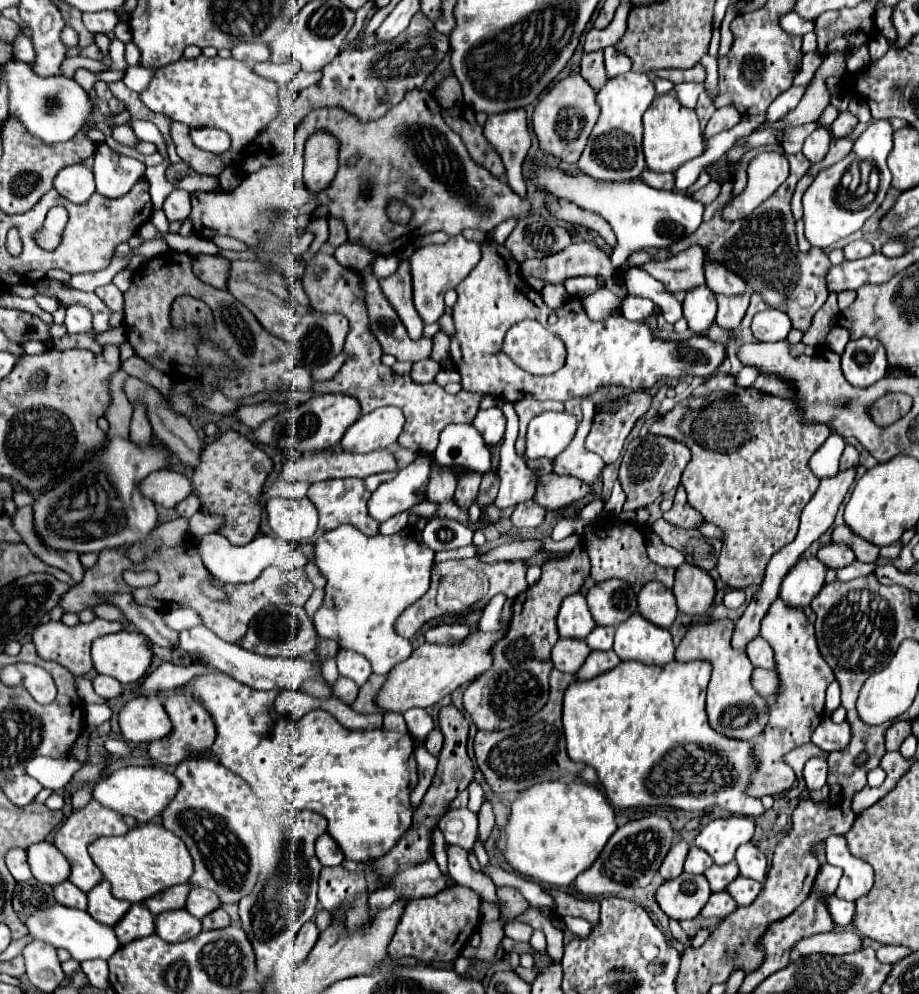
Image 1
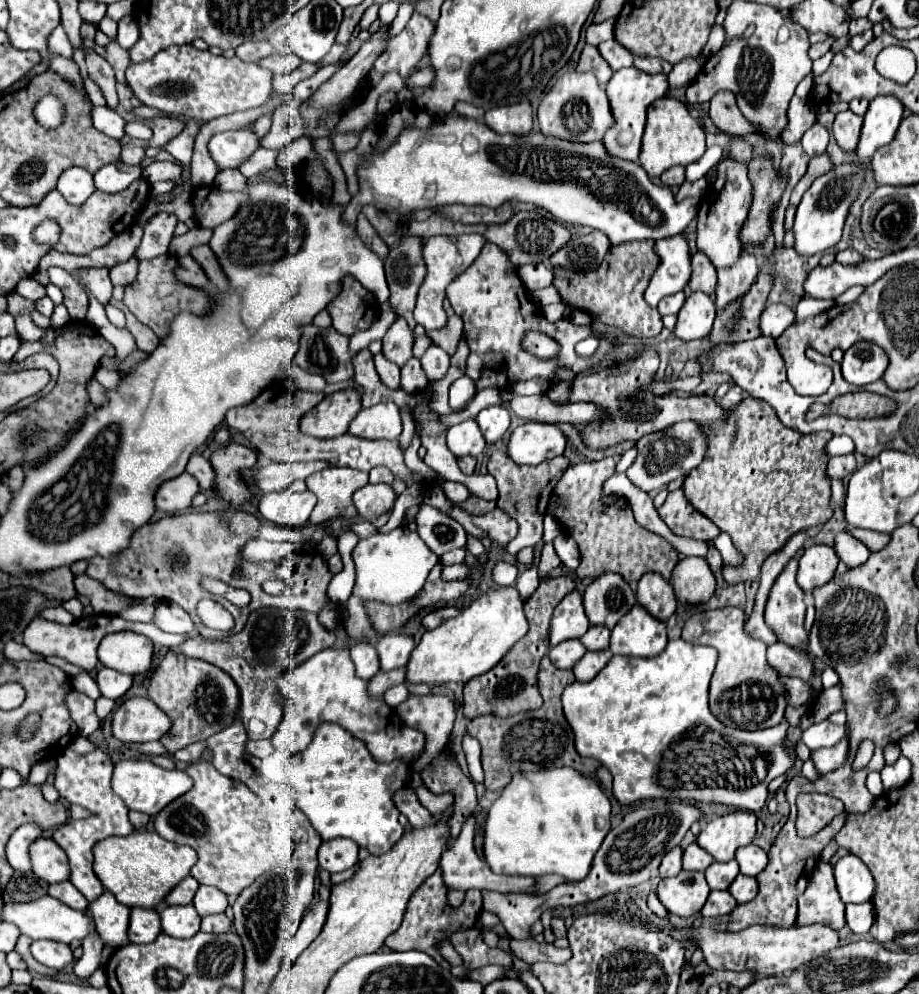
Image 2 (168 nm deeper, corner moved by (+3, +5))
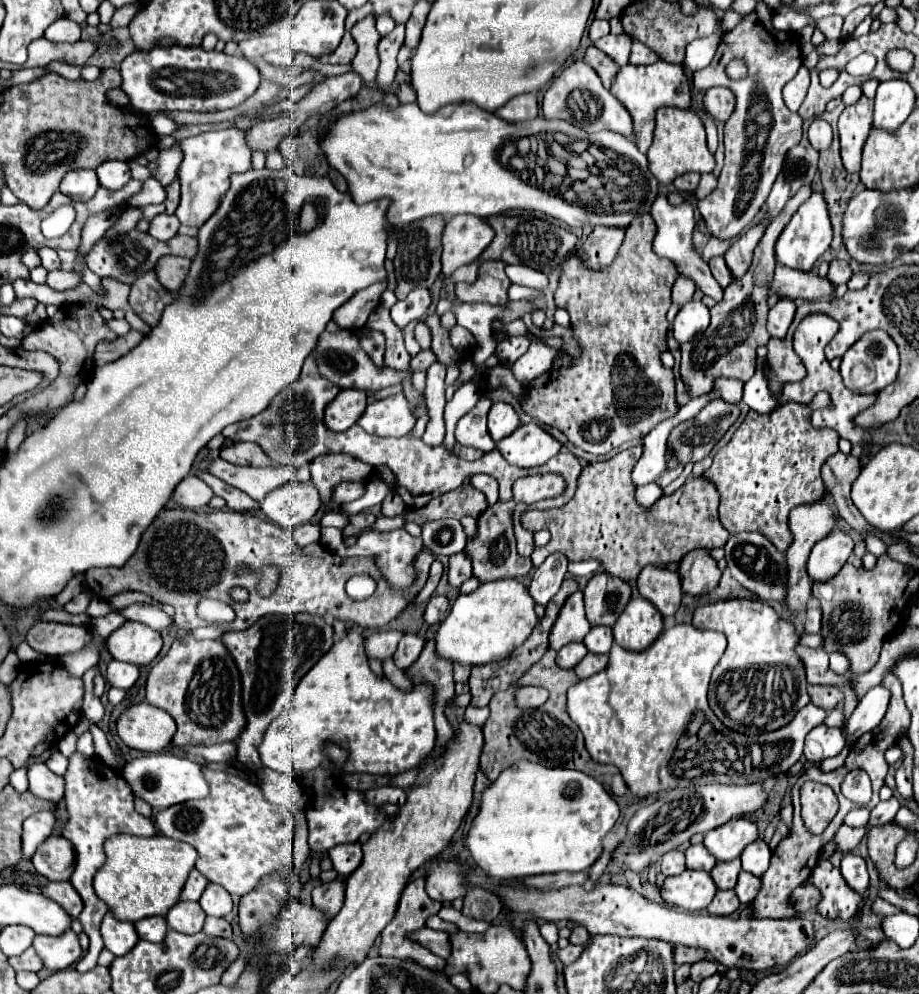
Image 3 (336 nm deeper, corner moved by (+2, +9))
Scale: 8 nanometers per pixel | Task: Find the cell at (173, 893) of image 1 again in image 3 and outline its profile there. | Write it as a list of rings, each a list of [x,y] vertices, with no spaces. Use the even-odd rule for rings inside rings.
[[[193,869],[181,891],[181,901],[197,901],[205,891],[205,887],[207,887],[207,879],[197,869]]]

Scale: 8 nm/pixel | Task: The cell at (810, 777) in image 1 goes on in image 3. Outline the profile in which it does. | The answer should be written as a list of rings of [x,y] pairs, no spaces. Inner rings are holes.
[[[877,685],[859,701],[855,711],[843,725],[843,737],[845,737],[847,747],[851,747],[863,733],[867,733],[879,725],[879,721],[883,719],[885,711],[887,711],[889,697],[891,697],[891,693],[885,687]]]

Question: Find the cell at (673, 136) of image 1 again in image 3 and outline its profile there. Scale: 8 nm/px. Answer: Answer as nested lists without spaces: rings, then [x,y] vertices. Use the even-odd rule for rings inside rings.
[[[661,107],[657,111],[657,125],[653,131],[653,143],[647,151],[647,161],[649,161],[651,173],[659,179],[659,183],[665,183],[665,185],[687,171],[711,173],[715,167],[715,159],[707,149],[705,127],[699,115],[691,109]]]

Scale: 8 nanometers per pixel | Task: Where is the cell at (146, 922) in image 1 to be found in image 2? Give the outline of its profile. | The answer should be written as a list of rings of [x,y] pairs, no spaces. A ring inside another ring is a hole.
[[[142,907],[132,909],[130,927],[128,927],[128,937],[132,943],[152,943],[160,933],[162,929],[160,929],[158,911]]]

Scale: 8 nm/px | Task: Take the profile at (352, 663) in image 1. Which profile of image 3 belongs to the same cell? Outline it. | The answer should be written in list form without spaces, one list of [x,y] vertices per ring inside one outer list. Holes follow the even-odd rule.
[[[383,631],[383,633],[373,633],[365,637],[365,653],[369,659],[379,659],[385,661],[395,653],[395,647],[399,643],[403,633],[399,631]]]

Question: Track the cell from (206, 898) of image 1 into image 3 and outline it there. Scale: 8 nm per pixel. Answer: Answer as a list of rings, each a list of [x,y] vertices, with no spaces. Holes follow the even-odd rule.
[[[209,883],[207,889],[203,891],[199,905],[207,915],[213,915],[213,917],[225,917],[233,909],[233,901],[227,889],[223,889],[221,885],[213,885],[213,883]]]

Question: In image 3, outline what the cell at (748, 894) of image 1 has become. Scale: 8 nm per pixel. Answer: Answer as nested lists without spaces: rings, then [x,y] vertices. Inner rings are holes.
[[[741,871],[739,873],[739,881],[735,885],[735,893],[739,897],[741,903],[751,903],[755,899],[755,895],[759,893],[761,889],[761,879],[747,873],[747,871]]]

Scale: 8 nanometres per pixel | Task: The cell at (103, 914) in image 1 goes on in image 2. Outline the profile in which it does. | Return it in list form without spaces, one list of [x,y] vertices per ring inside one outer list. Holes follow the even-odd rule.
[[[104,891],[104,895],[100,895],[94,903],[90,903],[88,911],[94,919],[94,925],[96,925],[100,939],[108,947],[118,949],[122,945],[128,945],[130,909],[124,907],[122,903],[118,903],[114,899],[114,895]]]

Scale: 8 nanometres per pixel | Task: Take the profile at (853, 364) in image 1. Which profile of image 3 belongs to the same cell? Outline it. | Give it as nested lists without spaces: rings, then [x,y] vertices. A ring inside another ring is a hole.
[[[871,331],[871,333],[865,333],[857,343],[853,343],[851,349],[847,349],[839,371],[841,371],[843,383],[851,391],[875,393],[895,381],[897,369],[899,369],[899,351],[897,351],[895,341],[885,331]]]

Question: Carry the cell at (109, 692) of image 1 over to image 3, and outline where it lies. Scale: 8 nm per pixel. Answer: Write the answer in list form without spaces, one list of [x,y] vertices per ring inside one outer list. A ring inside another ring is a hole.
[[[111,661],[107,665],[107,683],[111,687],[117,687],[117,689],[131,689],[133,683],[137,681],[139,677],[139,667],[131,665],[131,663],[123,663],[123,661]]]

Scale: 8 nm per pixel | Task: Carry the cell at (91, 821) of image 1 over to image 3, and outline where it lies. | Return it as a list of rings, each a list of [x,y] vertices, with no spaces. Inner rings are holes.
[[[75,751],[69,757],[69,767],[67,767],[67,773],[63,775],[65,777],[65,801],[67,801],[67,811],[69,811],[69,821],[63,829],[63,837],[69,839],[75,849],[75,871],[71,875],[71,885],[77,889],[77,893],[81,895],[81,899],[85,903],[85,907],[77,919],[81,921],[83,931],[91,939],[89,951],[75,965],[75,969],[79,973],[91,971],[97,965],[97,957],[99,957],[101,949],[105,947],[101,933],[99,933],[99,925],[101,925],[101,919],[109,907],[95,895],[95,889],[93,889],[93,877],[95,877],[97,869],[103,865],[105,839],[111,835],[117,835],[117,833],[129,833],[129,835],[139,835],[139,837],[155,835],[155,827],[153,827],[151,819],[139,815],[133,809],[135,797],[133,797],[131,787],[125,783],[125,779],[115,769],[105,765],[101,759],[95,759],[95,765],[99,771],[91,769],[91,761],[87,761],[79,751]]]

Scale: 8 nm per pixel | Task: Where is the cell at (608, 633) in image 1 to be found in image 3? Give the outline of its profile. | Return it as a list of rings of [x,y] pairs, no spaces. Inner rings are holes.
[[[591,627],[583,643],[591,653],[609,653],[613,645],[613,629],[611,627]]]

